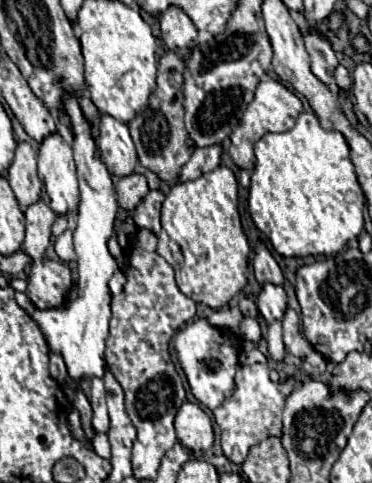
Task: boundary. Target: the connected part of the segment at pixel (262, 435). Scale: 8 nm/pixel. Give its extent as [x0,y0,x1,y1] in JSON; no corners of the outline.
[214,364,294,464]

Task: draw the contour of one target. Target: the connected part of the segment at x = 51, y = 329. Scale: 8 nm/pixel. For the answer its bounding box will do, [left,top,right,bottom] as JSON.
[32,96,118,382]

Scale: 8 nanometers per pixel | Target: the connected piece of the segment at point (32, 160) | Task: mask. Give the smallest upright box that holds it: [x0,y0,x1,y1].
[8,142,42,210]

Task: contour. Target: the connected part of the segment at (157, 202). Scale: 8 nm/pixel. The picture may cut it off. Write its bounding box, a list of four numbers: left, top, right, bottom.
[132,190,164,232]

